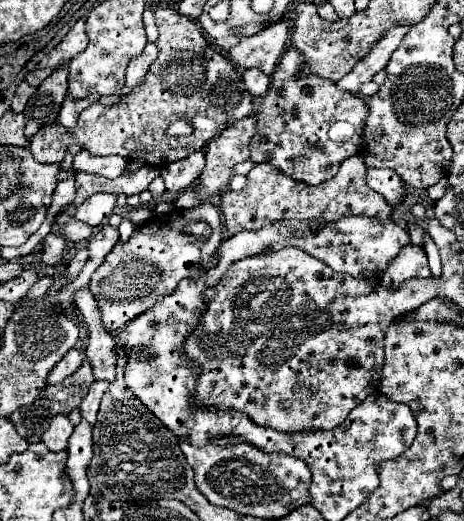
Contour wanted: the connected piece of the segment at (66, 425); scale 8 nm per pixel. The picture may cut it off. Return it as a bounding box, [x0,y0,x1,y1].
[41,414,73,452]

